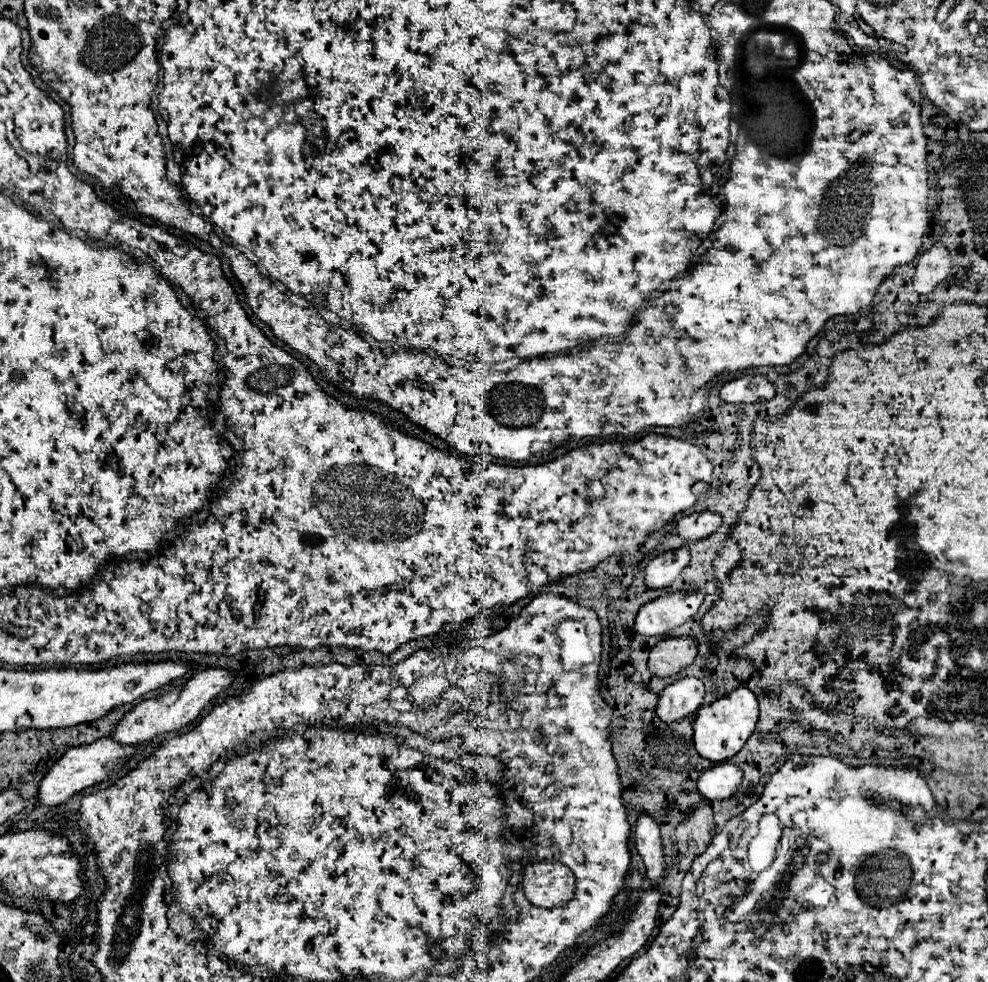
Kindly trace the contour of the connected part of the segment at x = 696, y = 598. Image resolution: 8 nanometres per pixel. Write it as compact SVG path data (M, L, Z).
M704 592L666 594L638 610L634 630L642 636L664 636L690 620L704 600Z

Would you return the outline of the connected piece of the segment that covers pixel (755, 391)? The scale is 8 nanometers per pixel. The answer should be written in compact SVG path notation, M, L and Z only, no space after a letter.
M740 376L720 390L720 400L730 404L740 402L762 402L774 396L774 386L766 380L766 376Z

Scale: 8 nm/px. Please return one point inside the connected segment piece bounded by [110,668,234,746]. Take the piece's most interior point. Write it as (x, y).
(178, 706)

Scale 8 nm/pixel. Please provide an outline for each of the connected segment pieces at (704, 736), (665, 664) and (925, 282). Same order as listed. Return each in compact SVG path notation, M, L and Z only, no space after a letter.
M738 688L730 692L728 696L712 702L710 706L702 706L696 714L694 722L694 746L698 754L702 754L706 760L718 764L734 754L740 752L744 742L754 732L754 726L758 722L758 700L748 688Z
M666 638L660 640L652 650L650 650L650 660L648 668L654 676L658 678L668 678L676 676L684 668L688 668L694 658L696 658L696 642L694 638Z
M936 242L918 260L916 274L914 274L916 292L920 292L920 294L932 292L942 280L948 278L950 270L952 270L952 260L948 256L948 250L940 242Z

